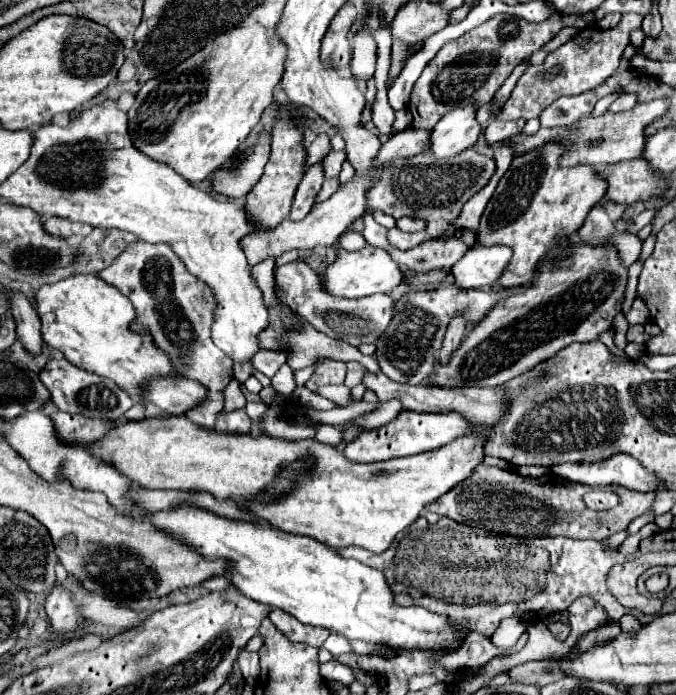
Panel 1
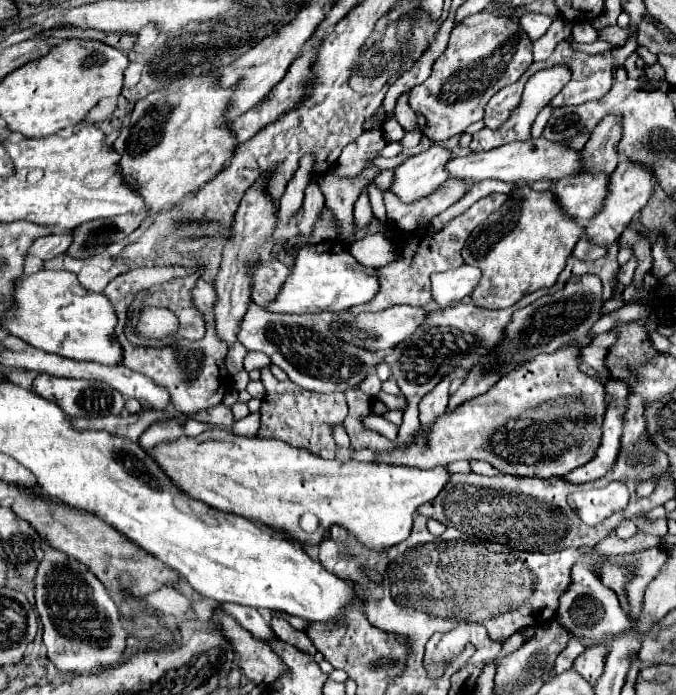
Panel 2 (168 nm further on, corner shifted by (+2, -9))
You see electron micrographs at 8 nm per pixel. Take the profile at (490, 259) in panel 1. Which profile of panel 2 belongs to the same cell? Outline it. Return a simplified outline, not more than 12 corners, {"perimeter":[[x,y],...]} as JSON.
{"perimeter":[[480,269],[434,273],[432,301],[442,309],[464,301]]}

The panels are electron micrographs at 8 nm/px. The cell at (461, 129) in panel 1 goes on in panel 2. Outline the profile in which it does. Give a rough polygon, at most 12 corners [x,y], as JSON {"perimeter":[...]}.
{"perimeter":[[430,147],[394,169],[404,203],[424,199],[448,179],[450,153]]}

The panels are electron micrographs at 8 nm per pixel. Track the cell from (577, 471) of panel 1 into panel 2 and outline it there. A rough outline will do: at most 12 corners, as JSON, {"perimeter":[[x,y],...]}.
{"perimeter":[[610,381],[612,407],[590,463],[564,475],[572,483],[600,479],[618,457],[628,387]]}

